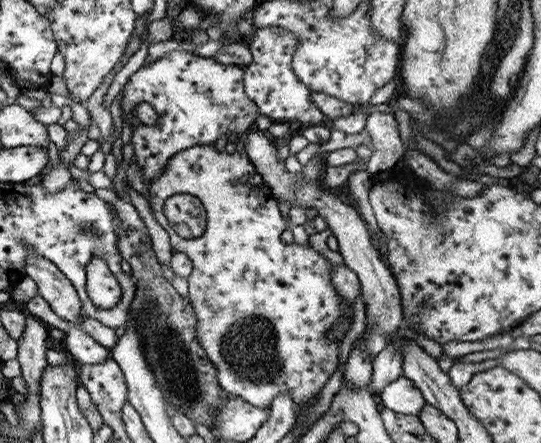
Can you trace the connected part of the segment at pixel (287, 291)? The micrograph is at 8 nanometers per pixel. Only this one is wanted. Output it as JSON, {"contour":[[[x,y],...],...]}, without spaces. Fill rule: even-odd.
{"contour":[[[214,144],[205,146],[194,146],[176,153],[164,167],[164,175],[155,177],[147,183],[146,191],[148,191],[149,208],[152,217],[160,225],[164,232],[168,232],[169,244],[173,252],[182,252],[192,262],[191,272],[187,275],[187,297],[189,304],[193,309],[195,317],[195,336],[201,348],[205,351],[205,356],[214,364],[216,369],[216,378],[220,387],[228,392],[230,398],[240,398],[242,401],[249,403],[257,408],[268,408],[271,399],[276,394],[289,394],[296,409],[305,404],[310,398],[318,396],[318,392],[322,389],[326,380],[330,378],[336,370],[338,346],[340,339],[331,339],[331,327],[336,322],[347,320],[350,314],[347,311],[347,303],[335,292],[330,281],[331,264],[321,254],[309,247],[299,247],[294,243],[284,244],[280,241],[280,235],[286,227],[285,215],[280,213],[275,197],[271,194],[269,187],[261,183],[260,177],[256,174],[254,167],[250,164],[245,153],[224,153],[222,149],[215,147]],[[176,193],[188,193],[188,195],[197,197],[205,209],[205,229],[202,235],[192,240],[184,240],[178,237],[174,232],[170,231],[166,224],[166,218],[162,214],[162,204],[170,195]]]}

